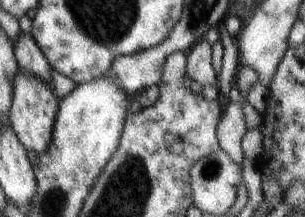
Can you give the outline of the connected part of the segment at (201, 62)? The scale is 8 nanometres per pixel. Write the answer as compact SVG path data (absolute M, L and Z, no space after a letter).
M213 37L203 38L186 53L186 74L203 87L219 84L212 66L212 45Z

